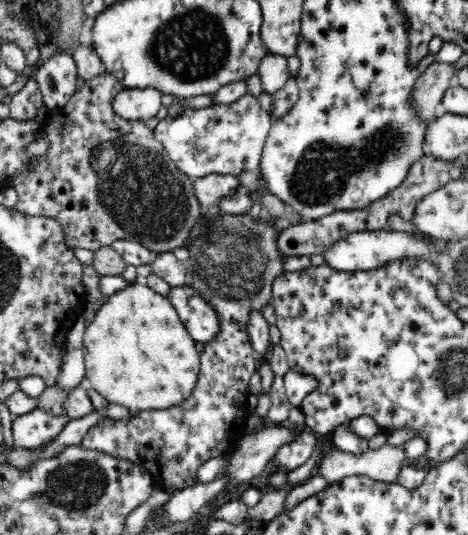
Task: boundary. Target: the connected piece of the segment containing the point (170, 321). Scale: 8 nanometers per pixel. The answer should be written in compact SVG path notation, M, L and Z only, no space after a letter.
M142 281L122 289L105 298L94 320L84 330L82 359L86 372L85 383L101 394L107 403L120 404L131 412L162 410L179 404L190 395L196 383L200 345L189 336L177 311L166 297L155 293Z

